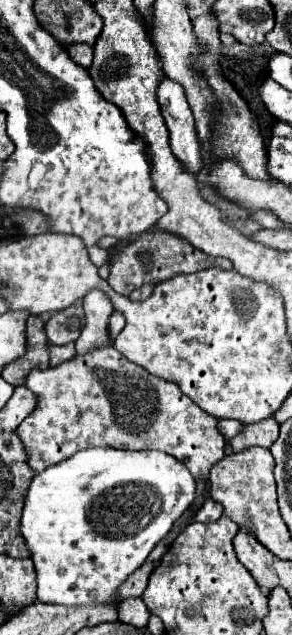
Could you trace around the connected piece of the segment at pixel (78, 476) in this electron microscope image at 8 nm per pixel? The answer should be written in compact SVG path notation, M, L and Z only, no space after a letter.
M87 448L57 466L37 474L29 486L21 532L25 536L31 560L37 570L37 600L63 606L91 606L109 602L117 586L133 574L155 548L155 544L173 528L195 498L195 478L185 464L159 450L113 450Z

